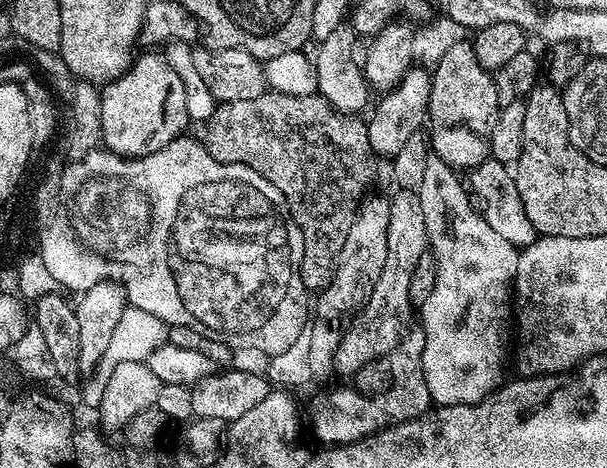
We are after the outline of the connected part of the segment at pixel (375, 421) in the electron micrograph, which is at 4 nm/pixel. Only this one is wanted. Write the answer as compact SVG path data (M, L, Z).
M414 325L403 334L398 348L389 356L392 365L390 387L379 395L365 396L353 386L338 387L335 391L322 391L310 403L310 419L314 422L314 435L322 445L357 443L378 432L425 415L431 410L432 400L424 381L422 358L424 357L424 333L421 326Z

